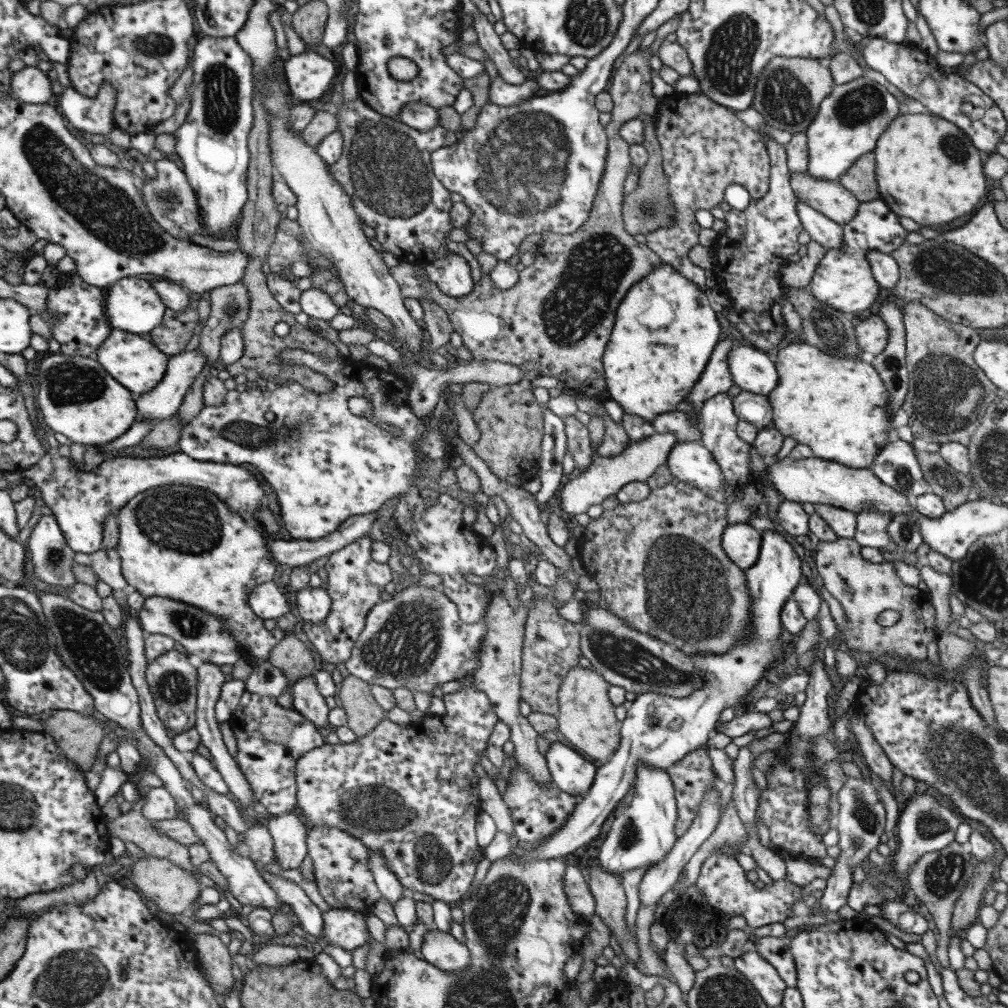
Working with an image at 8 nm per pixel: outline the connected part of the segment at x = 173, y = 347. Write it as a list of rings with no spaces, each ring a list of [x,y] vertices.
[[[188,300],[186,309],[173,312],[165,307],[161,322],[144,336],[167,357],[182,352],[188,340],[199,328],[196,311],[197,301]]]

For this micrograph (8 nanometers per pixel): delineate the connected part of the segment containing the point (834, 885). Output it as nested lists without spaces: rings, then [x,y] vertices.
[[[845,777],[845,782],[837,791],[837,812],[833,816],[833,827],[837,830],[839,855],[835,859],[835,864],[831,868],[831,874],[826,878],[826,885],[823,888],[819,904],[823,910],[835,912],[846,904],[846,898],[852,885],[851,867],[860,865],[861,860],[868,855],[870,850],[876,848],[879,843],[879,836],[884,832],[885,810],[883,802],[879,799],[879,794],[873,786],[875,778],[852,778]]]

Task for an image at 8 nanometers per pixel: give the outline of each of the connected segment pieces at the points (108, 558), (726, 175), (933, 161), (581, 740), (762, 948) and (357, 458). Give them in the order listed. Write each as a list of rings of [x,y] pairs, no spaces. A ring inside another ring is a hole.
[[[114,548],[97,549],[91,554],[74,552],[72,562],[85,564],[96,574],[99,581],[111,588],[111,596],[117,601],[123,613],[132,612],[125,600],[130,591],[120,571],[120,558]]]
[[[673,92],[657,99],[656,137],[674,213],[669,226],[644,234],[644,246],[688,281],[705,289],[703,269],[693,265],[687,257],[688,251],[698,244],[700,226],[695,220],[695,211],[717,207],[723,201],[723,191],[731,184],[743,186],[752,201],[762,197],[768,190],[770,158],[759,134],[749,129],[730,109],[711,102],[705,94]]]
[[[900,114],[879,136],[873,154],[880,199],[889,206],[889,210],[893,210],[893,214],[911,218],[917,224],[931,226],[951,222],[963,214],[969,214],[985,194],[985,178],[978,151],[955,124],[936,115]]]
[[[577,665],[565,674],[557,691],[556,729],[589,760],[607,761],[620,742],[620,726],[608,699],[608,685],[596,671]]]
[[[759,937],[754,941],[755,950],[773,965],[787,987],[796,986],[796,968],[793,964],[787,940],[779,937]]]
[[[307,350],[303,354],[305,366],[309,366],[310,370],[315,370],[318,374],[325,374],[333,383],[333,390],[317,394],[292,381],[273,381],[268,384],[269,390],[264,388],[262,382],[256,384],[256,390],[229,390],[222,405],[203,406],[183,426],[180,438],[176,442],[179,451],[198,461],[254,466],[276,493],[282,528],[289,533],[291,539],[316,541],[332,533],[347,517],[372,513],[385,502],[397,498],[395,510],[387,523],[398,528],[402,536],[400,547],[412,554],[422,572],[441,577],[441,594],[455,604],[459,620],[465,624],[477,624],[486,614],[485,607],[488,606],[491,588],[494,585],[489,576],[496,575],[495,553],[487,538],[473,532],[471,526],[463,524],[461,510],[464,505],[461,501],[429,487],[419,487],[415,483],[420,475],[424,476],[425,469],[429,470],[426,467],[427,462],[433,463],[434,460],[442,458],[445,452],[455,452],[437,429],[425,431],[423,419],[426,416],[412,414],[408,401],[411,382],[389,368],[381,370],[363,364],[362,361],[346,361],[339,353],[338,358],[332,360],[324,360],[319,354],[311,354]],[[352,396],[362,396],[368,400],[372,419],[351,414],[347,401]],[[378,422],[396,426],[400,430],[398,436],[391,436],[390,432],[378,426]],[[467,574],[475,574],[487,580],[480,586],[475,586],[463,579]]]

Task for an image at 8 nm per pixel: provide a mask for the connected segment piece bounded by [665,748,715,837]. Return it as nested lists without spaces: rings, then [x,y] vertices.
[[[695,749],[666,768],[674,788],[676,821],[674,835],[679,837],[695,818],[697,807],[707,789],[715,789],[712,764],[705,749]]]

